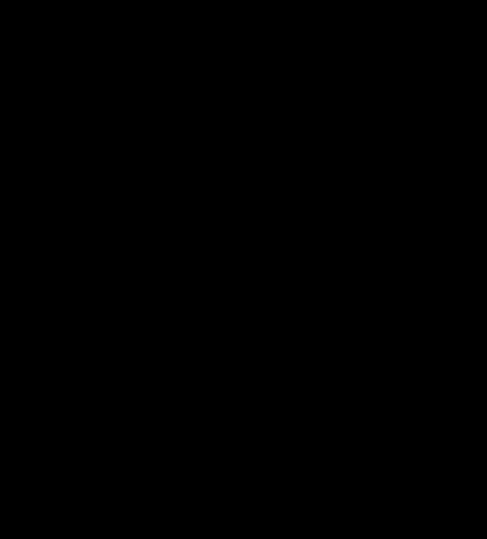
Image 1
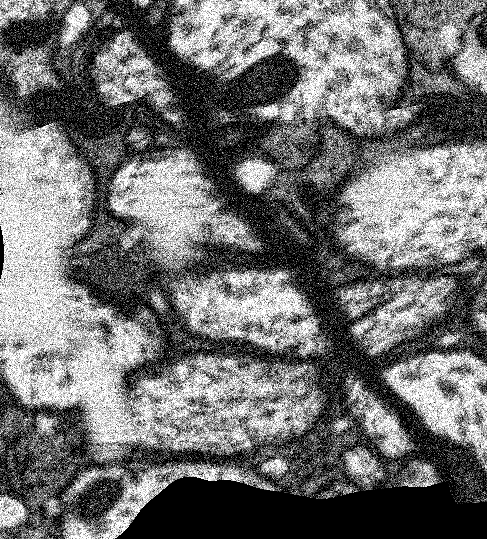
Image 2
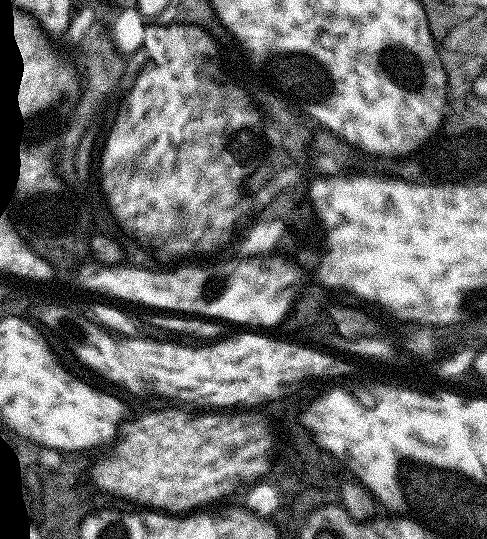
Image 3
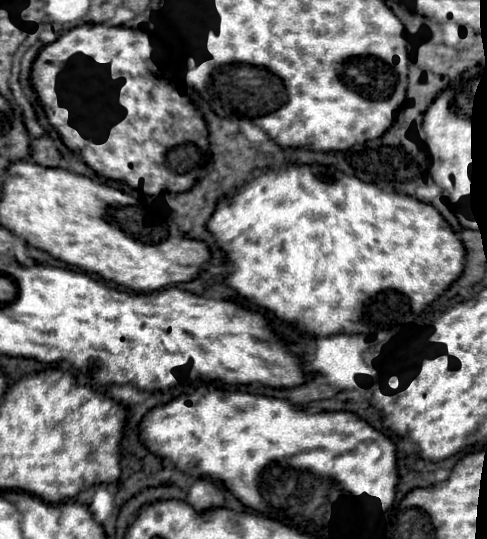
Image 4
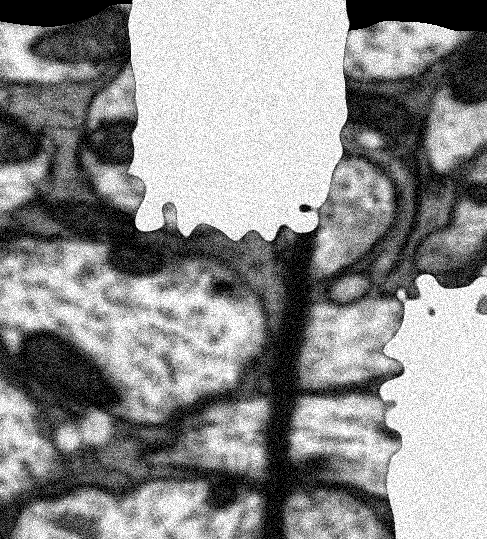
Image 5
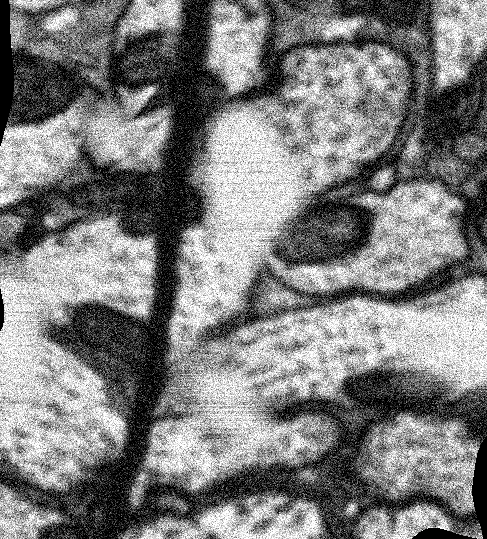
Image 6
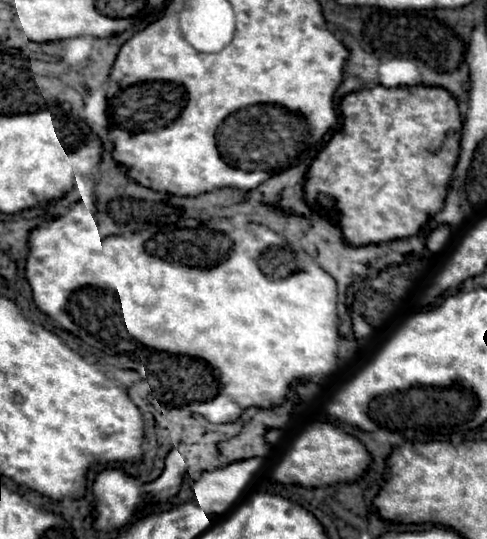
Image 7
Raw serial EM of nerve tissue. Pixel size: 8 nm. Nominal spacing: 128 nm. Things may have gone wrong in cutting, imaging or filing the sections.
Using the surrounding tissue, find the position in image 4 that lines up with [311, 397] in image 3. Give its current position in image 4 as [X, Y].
[197, 401]

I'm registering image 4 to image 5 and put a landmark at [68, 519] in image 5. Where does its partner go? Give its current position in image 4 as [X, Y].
[332, 451]

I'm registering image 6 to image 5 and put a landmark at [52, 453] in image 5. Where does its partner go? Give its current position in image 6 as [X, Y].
[112, 415]

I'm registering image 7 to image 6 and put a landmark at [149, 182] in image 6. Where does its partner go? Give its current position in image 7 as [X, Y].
[157, 207]

